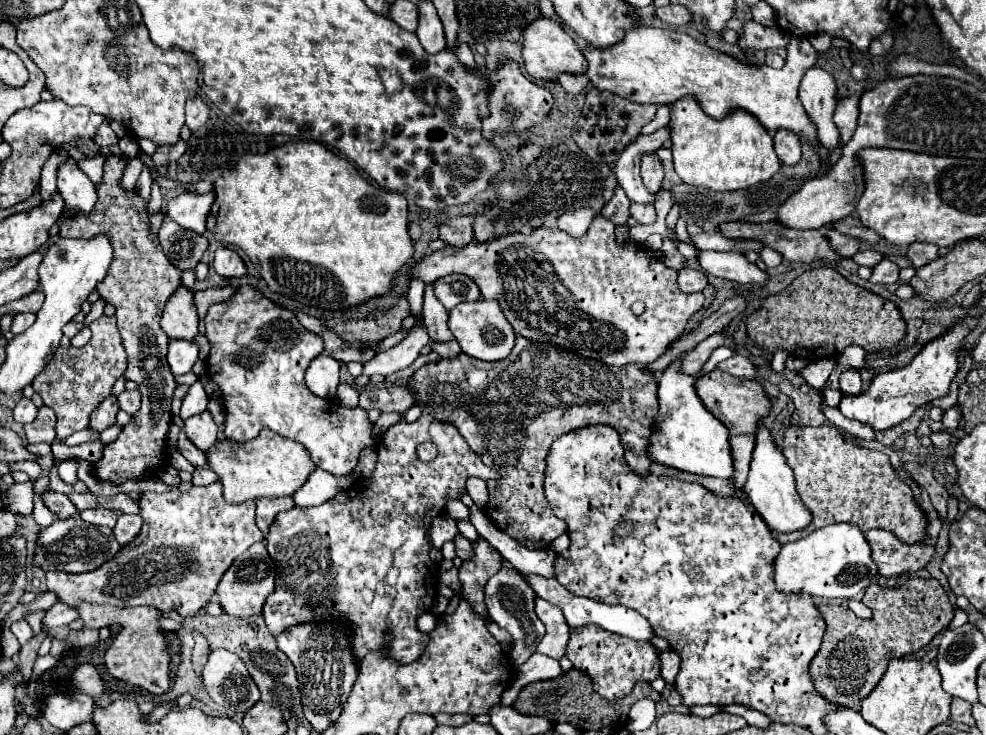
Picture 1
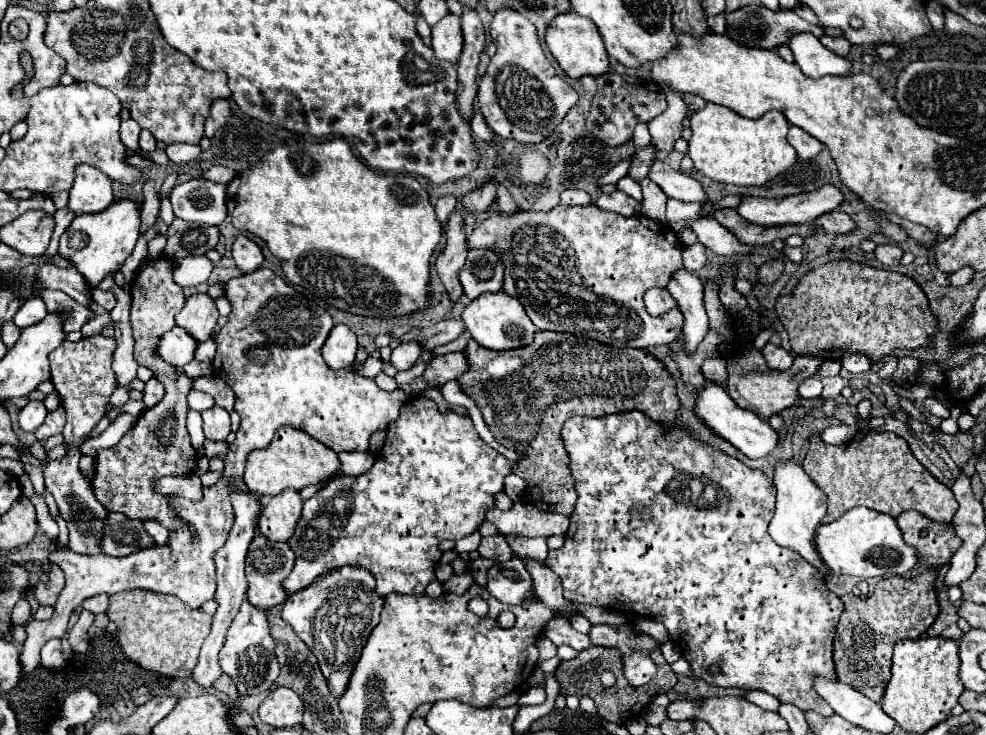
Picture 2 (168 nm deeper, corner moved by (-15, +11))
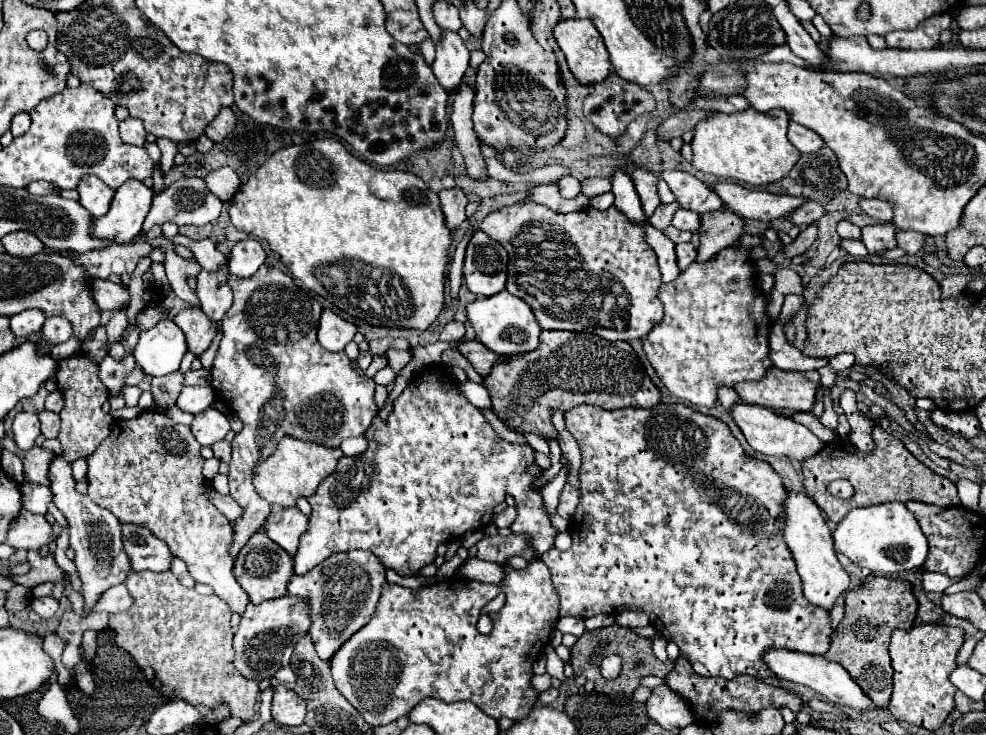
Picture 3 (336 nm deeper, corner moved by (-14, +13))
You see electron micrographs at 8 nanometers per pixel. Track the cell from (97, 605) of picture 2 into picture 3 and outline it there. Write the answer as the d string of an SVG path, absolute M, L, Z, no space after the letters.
M116 585L116 587L110 587L96 603L94 611L106 611L106 613L120 613L120 611L126 611L130 609L132 605L132 597L126 589L126 585Z

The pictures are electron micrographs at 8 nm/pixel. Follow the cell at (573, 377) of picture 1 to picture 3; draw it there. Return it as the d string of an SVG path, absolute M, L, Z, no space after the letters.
M542 331L540 347L532 353L516 355L496 365L486 377L484 387L490 391L492 405L498 415L502 415L512 427L522 431L538 433L540 437L556 437L550 423L554 409L568 411L582 403L598 405L602 409L622 409L622 407L654 407L660 403L660 391L646 375L638 355L626 341L606 341L598 335L574 333L574 331Z

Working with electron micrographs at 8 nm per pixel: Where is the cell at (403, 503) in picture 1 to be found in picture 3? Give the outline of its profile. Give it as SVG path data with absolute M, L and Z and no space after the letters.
M444 363L428 365L418 371L408 387L394 399L388 421L380 423L380 417L374 417L370 429L364 433L368 449L356 457L340 457L336 471L320 483L314 495L308 497L312 517L294 557L294 573L304 575L332 553L368 549L382 559L384 567L392 567L400 575L414 575L420 567L434 563L436 547L440 543L448 543L468 531L484 529L492 519L492 509L498 503L504 503L506 495L514 497L517 508L511 530L530 537L534 555L542 557L554 547L558 531L552 529L540 487L534 487L538 477L528 473L528 467L534 463L534 449L530 445L500 439L484 419L482 411L458 391L456 383L444 371L450 371Z

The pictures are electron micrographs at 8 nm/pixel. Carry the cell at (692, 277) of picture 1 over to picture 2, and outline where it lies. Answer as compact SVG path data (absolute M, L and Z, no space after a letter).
M695 243L683 249L683 265L687 271L699 271L705 267L705 263L707 263L707 257L705 257L705 247L701 243Z

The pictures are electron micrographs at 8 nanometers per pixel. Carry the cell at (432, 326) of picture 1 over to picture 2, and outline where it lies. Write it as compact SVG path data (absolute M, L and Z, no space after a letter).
M453 211L447 223L447 247L443 253L437 257L437 275L443 281L451 303L457 303L459 297L463 295L463 287L457 279L459 271L465 265L467 257L467 233L463 225L463 217L459 211Z

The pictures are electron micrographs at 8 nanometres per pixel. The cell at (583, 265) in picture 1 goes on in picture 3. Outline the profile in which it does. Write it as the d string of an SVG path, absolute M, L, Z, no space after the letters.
M510 205L490 213L480 229L510 251L510 293L526 301L542 329L566 329L594 333L608 341L642 339L662 319L664 307L658 299L662 285L656 253L644 241L644 229L630 223L616 207L596 211L592 207L576 213L556 213L544 205Z

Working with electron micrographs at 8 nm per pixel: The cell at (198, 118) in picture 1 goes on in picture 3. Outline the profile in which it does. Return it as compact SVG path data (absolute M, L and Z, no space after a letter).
M224 107L218 117L214 117L214 121L206 127L206 135L214 141L214 143L220 143L226 139L228 133L232 133L236 127L236 117L232 113L230 107Z

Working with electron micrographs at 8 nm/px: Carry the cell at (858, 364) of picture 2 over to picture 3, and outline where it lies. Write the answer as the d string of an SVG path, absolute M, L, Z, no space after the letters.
M850 353L836 355L836 357L830 359L830 365L832 365L838 373L840 373L840 371L846 371L846 369L850 369L850 367L854 365L854 355L850 355Z

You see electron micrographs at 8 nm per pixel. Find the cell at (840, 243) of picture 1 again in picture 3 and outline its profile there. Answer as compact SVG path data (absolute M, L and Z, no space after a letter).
M808 201L806 205L800 205L798 209L794 209L794 213L788 219L798 227L808 227L810 223L818 221L822 215L824 215L822 205L816 201Z

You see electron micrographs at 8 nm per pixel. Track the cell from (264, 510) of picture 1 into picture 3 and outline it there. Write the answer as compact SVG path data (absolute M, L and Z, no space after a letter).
M298 507L272 511L264 525L266 535L274 543L278 543L290 557L294 557L294 553L298 551L300 537L306 529L308 529L308 517Z

